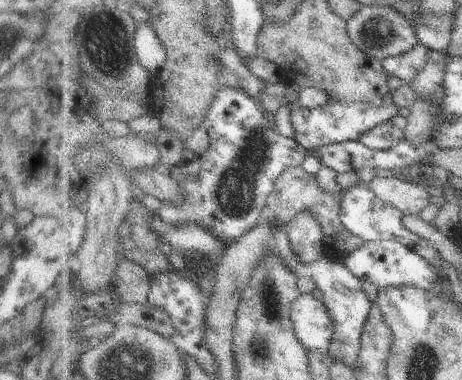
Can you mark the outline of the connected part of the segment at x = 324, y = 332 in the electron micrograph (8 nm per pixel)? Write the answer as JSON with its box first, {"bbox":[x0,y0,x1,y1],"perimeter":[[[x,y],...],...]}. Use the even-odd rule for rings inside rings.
{"bbox":[292,293,335,352],"perimeter":[[[302,293],[293,304],[292,318],[296,334],[309,352],[331,352],[335,319],[323,300],[313,293]]]}

